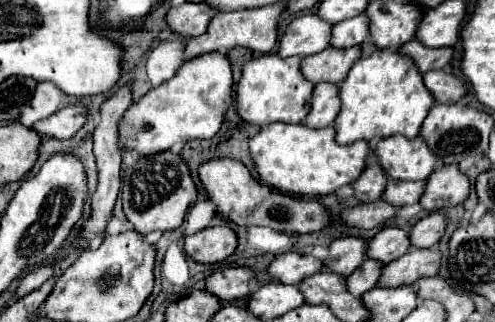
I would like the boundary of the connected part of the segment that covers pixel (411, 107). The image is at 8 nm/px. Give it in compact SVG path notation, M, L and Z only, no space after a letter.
M376 49L370 57L362 57L358 59L346 81L340 83L340 99L342 99L342 109L334 121L334 129L336 129L336 141L340 145L350 145L354 141L378 141L390 135L406 135L406 137L416 137L420 133L422 121L426 119L430 107L434 105L434 97L428 91L428 87L422 81L422 75L418 71L418 67L414 65L412 59L408 59L404 53L400 51L388 51L388 49Z

